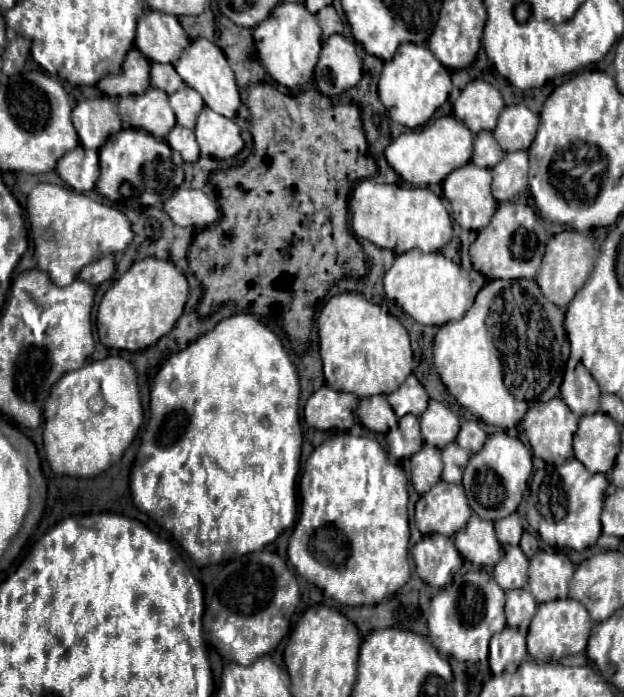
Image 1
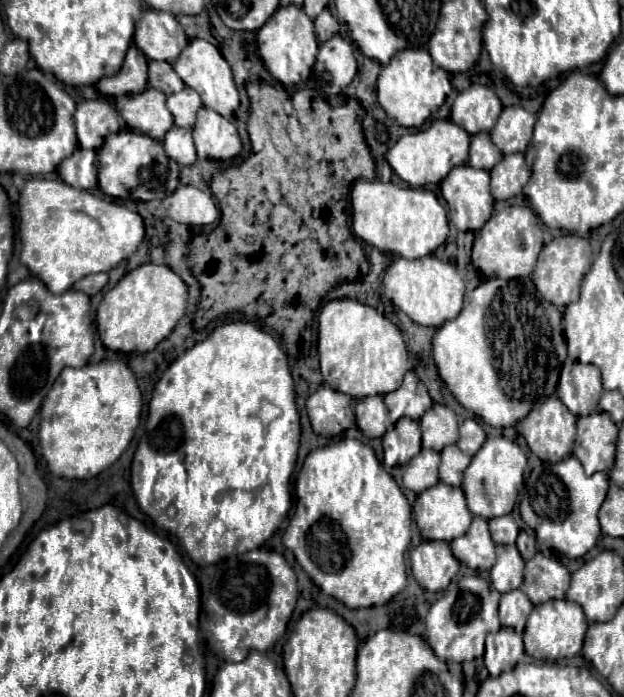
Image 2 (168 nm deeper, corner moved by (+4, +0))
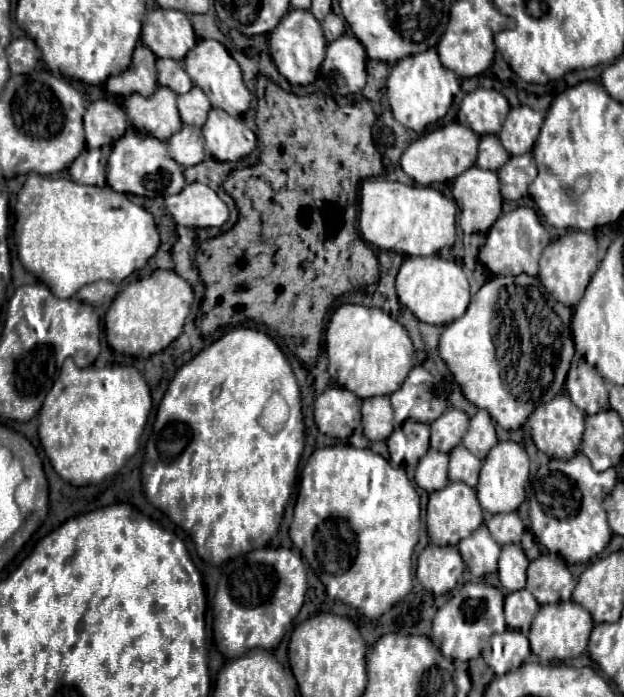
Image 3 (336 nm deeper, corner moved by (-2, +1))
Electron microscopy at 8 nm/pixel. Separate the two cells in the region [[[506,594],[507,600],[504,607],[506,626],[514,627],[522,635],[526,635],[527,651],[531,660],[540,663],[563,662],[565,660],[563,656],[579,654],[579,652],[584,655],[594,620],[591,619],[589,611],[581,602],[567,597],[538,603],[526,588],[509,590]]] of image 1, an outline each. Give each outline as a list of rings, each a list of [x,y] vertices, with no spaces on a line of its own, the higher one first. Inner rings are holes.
[[[526,588],[506,591],[504,614],[506,626],[518,629],[522,635],[528,633],[528,626],[538,607],[538,602]]]
[[[567,597],[566,599],[538,603],[536,614],[528,626],[528,633],[526,633],[529,658],[545,663],[563,662],[565,660],[563,656],[569,656],[569,654],[579,654],[580,652],[581,655],[584,655],[593,625],[594,620],[589,616],[589,611],[578,600]]]

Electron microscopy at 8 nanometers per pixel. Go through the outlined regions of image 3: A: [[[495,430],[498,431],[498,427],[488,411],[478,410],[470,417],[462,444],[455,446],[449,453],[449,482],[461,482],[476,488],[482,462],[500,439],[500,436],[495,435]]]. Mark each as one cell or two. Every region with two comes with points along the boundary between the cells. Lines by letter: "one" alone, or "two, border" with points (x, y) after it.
A: two, border (461, 444), (472, 452), (482, 461)

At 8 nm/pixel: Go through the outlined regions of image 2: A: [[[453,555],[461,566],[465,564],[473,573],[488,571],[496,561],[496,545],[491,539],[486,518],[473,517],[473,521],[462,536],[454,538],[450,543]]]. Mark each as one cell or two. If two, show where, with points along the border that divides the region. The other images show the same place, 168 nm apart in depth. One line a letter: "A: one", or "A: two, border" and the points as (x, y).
A: one

